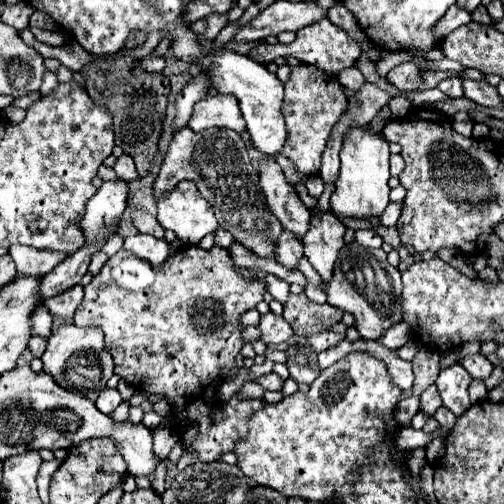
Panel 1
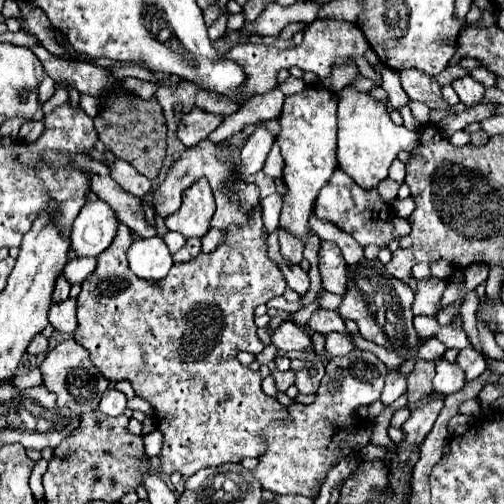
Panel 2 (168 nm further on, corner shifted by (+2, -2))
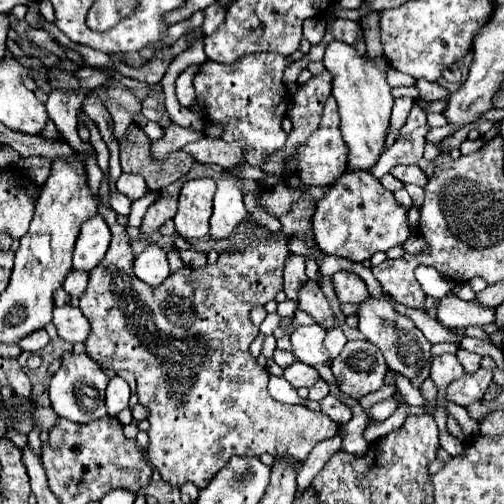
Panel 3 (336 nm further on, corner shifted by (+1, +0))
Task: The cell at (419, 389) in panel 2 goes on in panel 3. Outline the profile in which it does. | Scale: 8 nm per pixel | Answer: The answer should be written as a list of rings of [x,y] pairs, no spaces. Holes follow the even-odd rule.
[[[427,378],[423,384],[421,384],[421,394],[423,394],[423,398],[427,400],[427,410],[431,410],[431,408],[435,408],[435,400],[437,400],[437,388],[435,388],[435,384],[433,384],[433,380],[431,378]]]

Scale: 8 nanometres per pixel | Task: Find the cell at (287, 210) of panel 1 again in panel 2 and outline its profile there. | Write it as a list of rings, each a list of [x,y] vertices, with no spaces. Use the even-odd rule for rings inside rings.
[[[278,230],[280,236],[280,252],[284,256],[284,260],[288,264],[300,264],[302,258],[302,250],[304,246],[300,246],[300,242],[296,242],[296,238],[292,238],[292,234],[284,234],[284,230]]]

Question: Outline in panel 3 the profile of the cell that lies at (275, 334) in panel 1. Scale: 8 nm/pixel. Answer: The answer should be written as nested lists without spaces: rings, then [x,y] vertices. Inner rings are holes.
[[[319,324],[299,326],[297,330],[293,330],[291,346],[297,360],[309,366],[329,364],[327,354],[323,350],[323,338],[325,338],[325,330]]]

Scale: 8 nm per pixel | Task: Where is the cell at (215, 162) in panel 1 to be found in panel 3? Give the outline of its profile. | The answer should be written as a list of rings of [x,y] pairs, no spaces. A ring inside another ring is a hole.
[[[159,196],[149,206],[149,210],[143,218],[143,224],[141,224],[141,232],[153,232],[161,224],[165,224],[169,218],[173,218],[177,212],[177,204],[179,204],[177,196]]]

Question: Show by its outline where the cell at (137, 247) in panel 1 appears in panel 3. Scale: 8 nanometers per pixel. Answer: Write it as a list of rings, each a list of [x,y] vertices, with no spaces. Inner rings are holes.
[[[149,242],[147,248],[135,258],[135,276],[139,276],[149,286],[159,286],[171,274],[167,264],[167,254],[155,242]]]

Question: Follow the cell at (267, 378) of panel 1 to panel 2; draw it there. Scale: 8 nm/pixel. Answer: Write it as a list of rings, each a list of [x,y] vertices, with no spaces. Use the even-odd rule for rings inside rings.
[[[276,370],[276,372],[272,372],[272,378],[276,380],[278,390],[280,390],[280,392],[286,392],[286,390],[294,384],[296,372],[294,372],[294,370],[288,370],[288,372],[280,372],[280,370]]]

